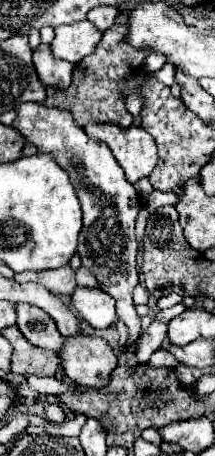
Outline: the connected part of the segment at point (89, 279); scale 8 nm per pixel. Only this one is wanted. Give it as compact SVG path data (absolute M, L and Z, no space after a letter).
M83 266L79 268L79 270L75 270L75 282L79 284L79 286L97 286L97 282L95 282L95 276L89 272L89 270L85 270Z

